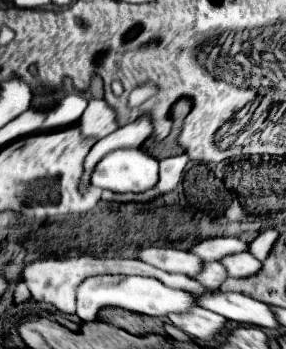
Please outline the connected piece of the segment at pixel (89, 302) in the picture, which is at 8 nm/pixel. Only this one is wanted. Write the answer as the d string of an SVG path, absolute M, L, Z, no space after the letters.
M101 275L101 277L91 277L87 281L83 281L77 289L77 315L81 321L95 321L97 313L103 307L121 307L133 313L141 313L141 315L153 315L153 317L167 317L169 313L189 313L193 307L199 307L197 299L189 293L189 291L179 291L179 289L171 289L167 285L163 285L157 279L151 277L127 277L127 275Z

